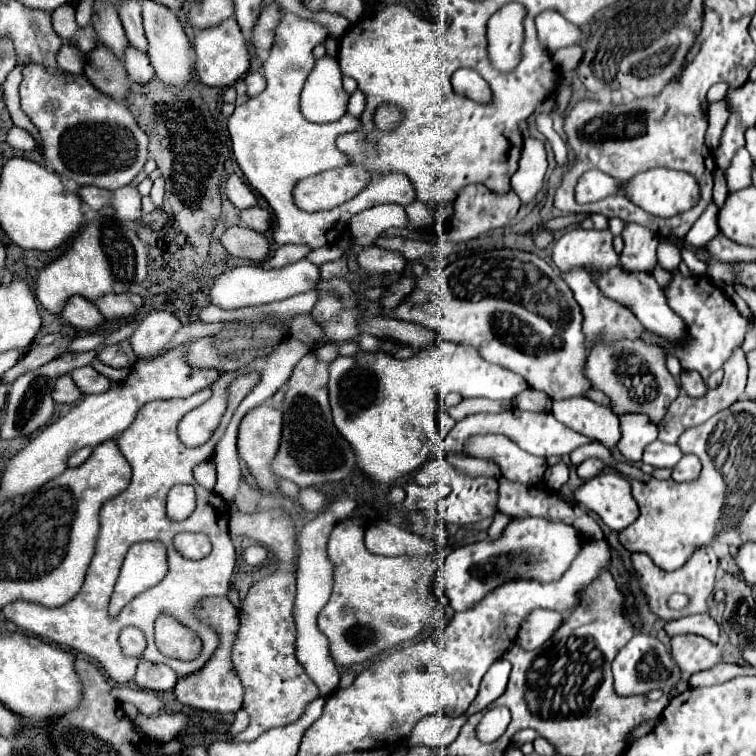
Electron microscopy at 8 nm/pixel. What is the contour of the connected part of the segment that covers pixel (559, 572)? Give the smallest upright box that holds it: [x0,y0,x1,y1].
[441,517,587,611]

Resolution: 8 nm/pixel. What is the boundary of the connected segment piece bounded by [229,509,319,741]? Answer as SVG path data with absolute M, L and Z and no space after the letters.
M275 509L263 513L237 513L229 523L231 535L251 537L263 547L271 549L277 557L277 571L265 577L249 589L245 601L239 609L239 631L231 647L233 665L241 677L245 699L243 709L249 713L251 721L245 731L235 735L235 741L253 741L261 733L283 727L297 721L311 699L319 697L319 689L309 679L305 669L295 657L295 553L297 553L297 531L291 519L275 519Z

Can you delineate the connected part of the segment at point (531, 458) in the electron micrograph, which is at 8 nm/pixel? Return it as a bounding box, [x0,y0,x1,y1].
[467,435,545,485]

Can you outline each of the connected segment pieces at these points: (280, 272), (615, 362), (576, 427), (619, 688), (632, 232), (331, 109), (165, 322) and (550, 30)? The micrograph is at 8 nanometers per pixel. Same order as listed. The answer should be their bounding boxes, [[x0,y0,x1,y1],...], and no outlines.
[[211,259,321,309],[587,339,679,423],[553,397,619,447],[613,633,683,695],[619,223,657,273],[301,57,349,123],[131,311,181,357],[535,11,587,51]]

